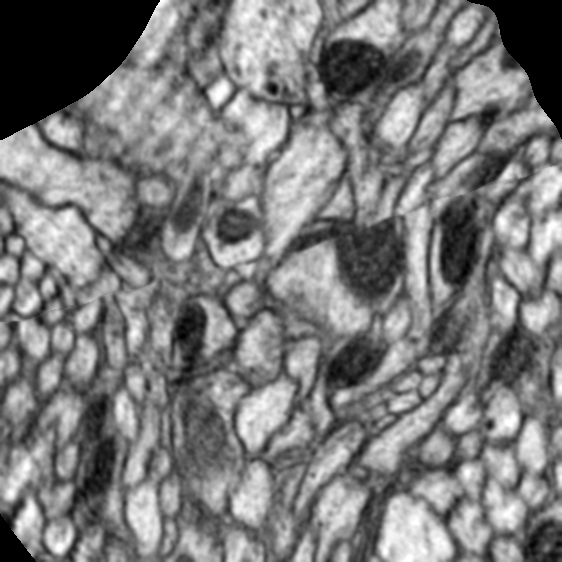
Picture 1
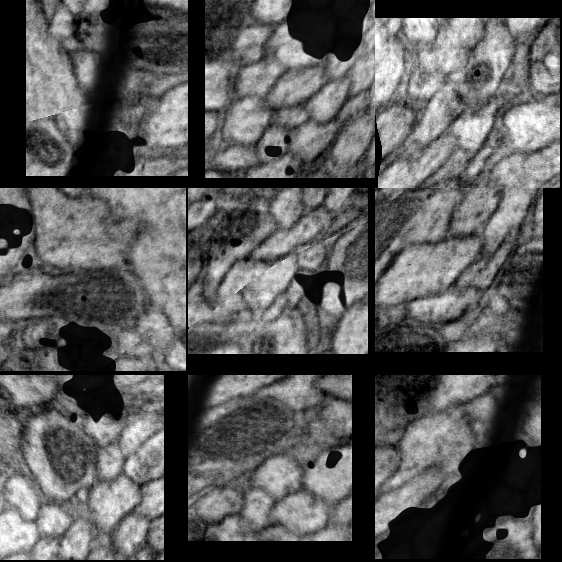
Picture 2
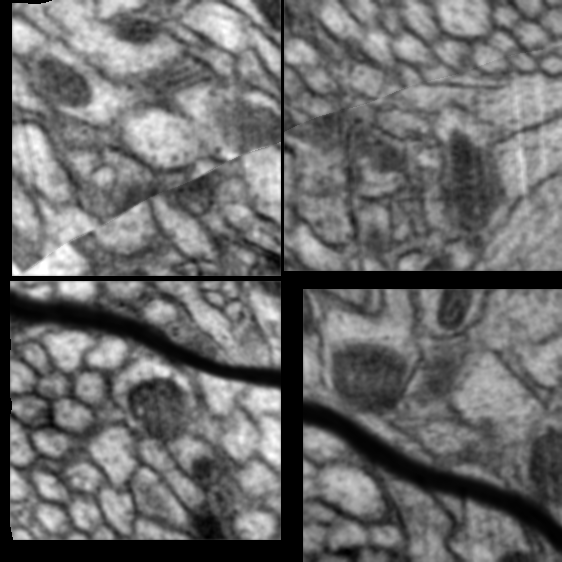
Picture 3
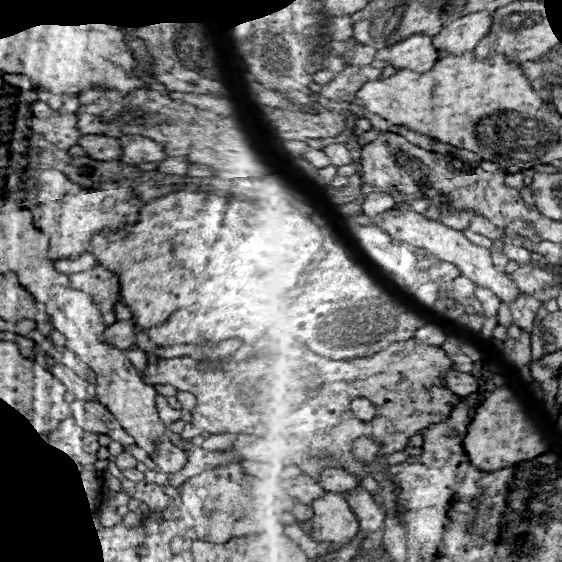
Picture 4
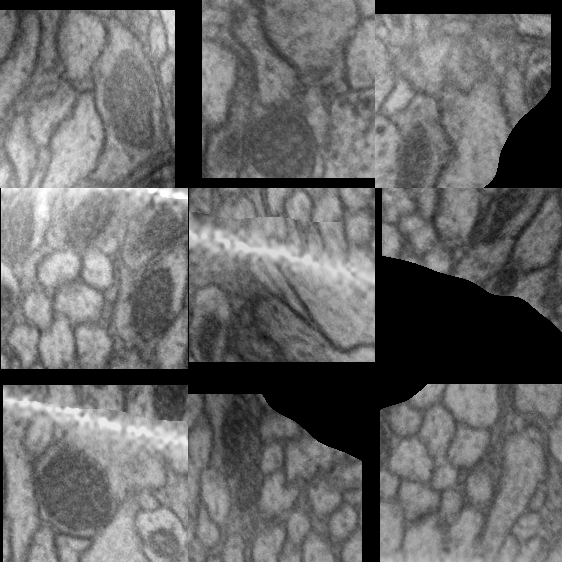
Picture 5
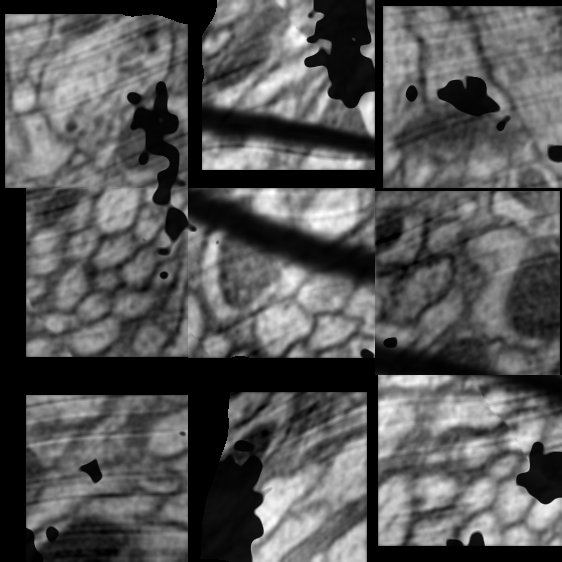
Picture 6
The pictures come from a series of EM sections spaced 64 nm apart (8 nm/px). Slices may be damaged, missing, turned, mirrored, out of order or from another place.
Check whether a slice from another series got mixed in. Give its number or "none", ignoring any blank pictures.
4

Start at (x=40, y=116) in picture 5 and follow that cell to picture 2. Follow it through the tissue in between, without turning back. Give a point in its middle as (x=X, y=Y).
(x=445, y=307)

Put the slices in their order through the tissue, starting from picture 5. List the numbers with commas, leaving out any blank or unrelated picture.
5, 1, 6, 3, 2

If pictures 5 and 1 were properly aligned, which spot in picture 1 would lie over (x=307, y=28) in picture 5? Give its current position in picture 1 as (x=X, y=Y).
(x=311, y=161)

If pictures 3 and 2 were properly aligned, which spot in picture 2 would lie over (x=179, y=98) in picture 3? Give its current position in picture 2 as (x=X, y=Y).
(x=327, y=321)

